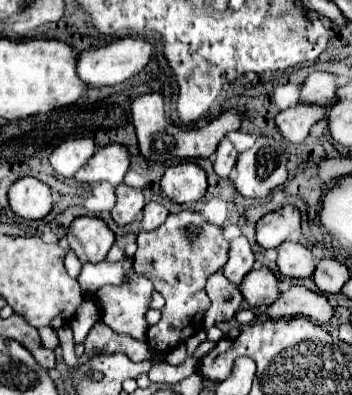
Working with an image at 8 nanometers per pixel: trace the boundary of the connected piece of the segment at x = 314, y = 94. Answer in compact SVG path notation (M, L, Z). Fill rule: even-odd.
M311 73L301 85L301 101L309 105L329 107L335 101L335 77L329 73Z

